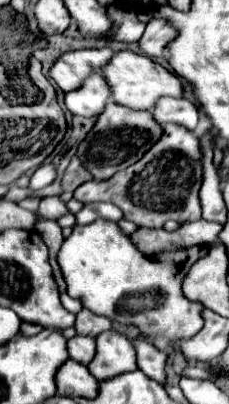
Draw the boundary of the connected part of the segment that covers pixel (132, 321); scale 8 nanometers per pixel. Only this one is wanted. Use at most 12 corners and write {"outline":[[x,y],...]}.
{"outline":[[116,223],[58,251],[70,297],[166,349],[202,327],[182,279],[206,247],[146,257]]}

